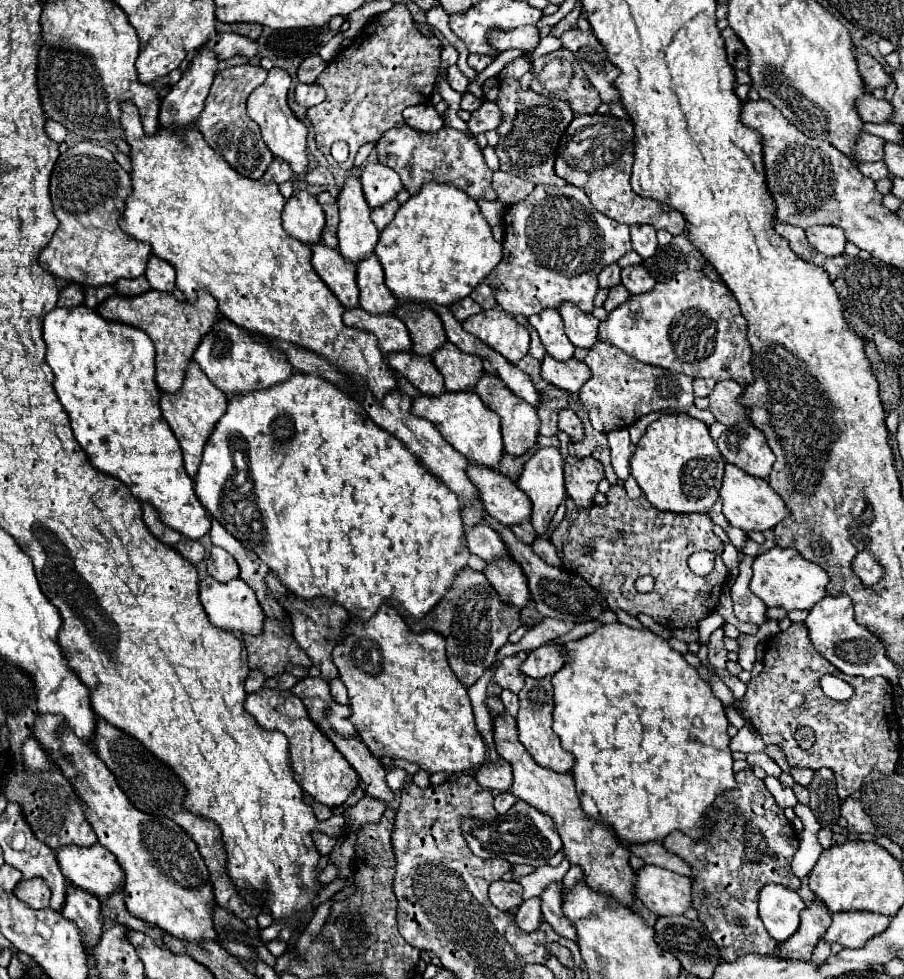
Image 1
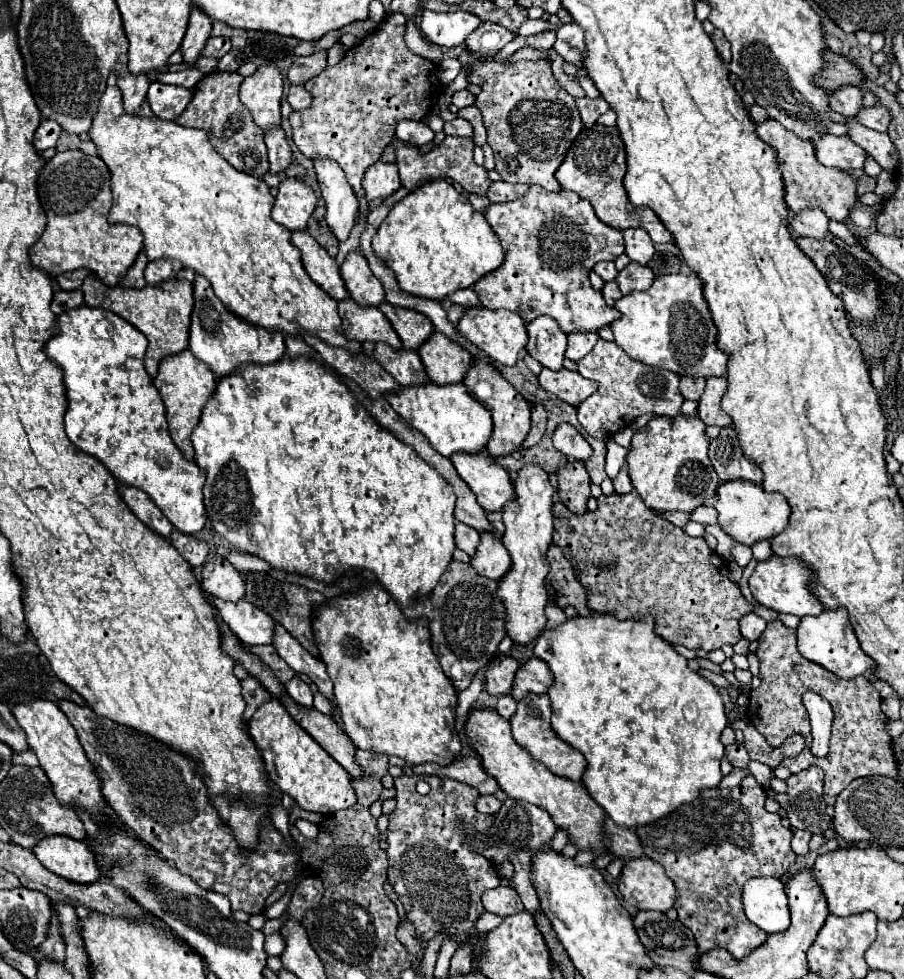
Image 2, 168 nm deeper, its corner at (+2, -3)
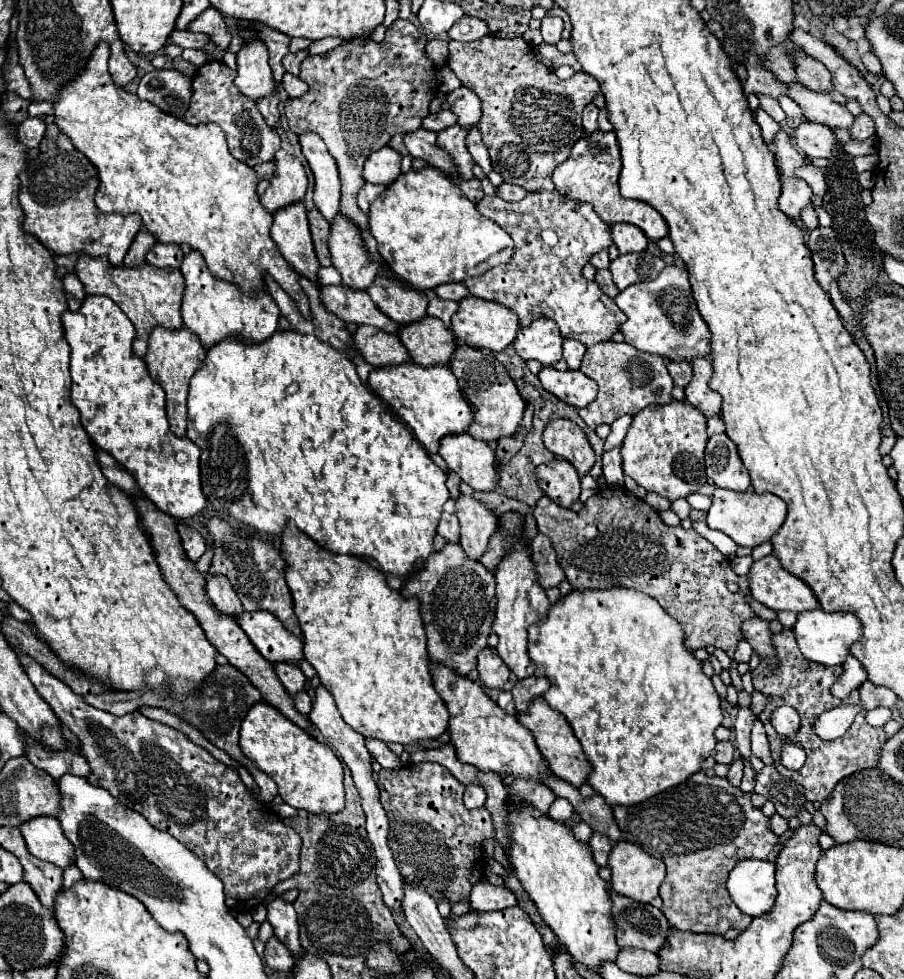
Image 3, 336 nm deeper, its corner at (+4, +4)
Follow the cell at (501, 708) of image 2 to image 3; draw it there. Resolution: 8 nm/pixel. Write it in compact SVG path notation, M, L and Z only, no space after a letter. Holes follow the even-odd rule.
M501 690L501 692L499 692L499 698L497 698L497 704L499 704L507 714L515 714L515 704L513 704L511 692Z

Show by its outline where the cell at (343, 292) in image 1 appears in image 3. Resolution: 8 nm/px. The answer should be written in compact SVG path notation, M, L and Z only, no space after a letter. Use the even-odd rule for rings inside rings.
M287 206L287 210L273 214L273 218L271 238L279 246L283 258L307 280L317 282L317 270L321 268L321 264L311 240L305 206Z

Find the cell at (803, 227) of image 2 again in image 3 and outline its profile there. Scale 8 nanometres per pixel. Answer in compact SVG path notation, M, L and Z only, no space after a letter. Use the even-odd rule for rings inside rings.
M781 180L781 198L779 198L779 210L785 212L789 218L801 218L801 212L805 206L813 200L813 190L803 180Z

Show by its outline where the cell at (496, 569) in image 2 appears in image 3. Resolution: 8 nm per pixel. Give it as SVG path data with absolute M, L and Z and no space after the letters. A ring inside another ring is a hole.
M461 496L457 500L455 514L461 524L461 548L473 560L481 560L481 556L487 552L489 538L497 530L497 518L471 496Z

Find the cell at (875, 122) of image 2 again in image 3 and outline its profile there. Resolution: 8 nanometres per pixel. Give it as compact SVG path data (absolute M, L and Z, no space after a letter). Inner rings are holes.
M859 114L849 132L857 140L867 140L869 136L875 134L875 122L871 122L871 118L867 114Z

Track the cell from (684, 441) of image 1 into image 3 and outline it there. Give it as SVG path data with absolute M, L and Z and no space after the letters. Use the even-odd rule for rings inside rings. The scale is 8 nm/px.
M669 402L651 406L635 414L633 424L621 444L623 472L631 476L647 492L655 492L667 500L687 498L707 484L705 476L705 416L689 402Z

